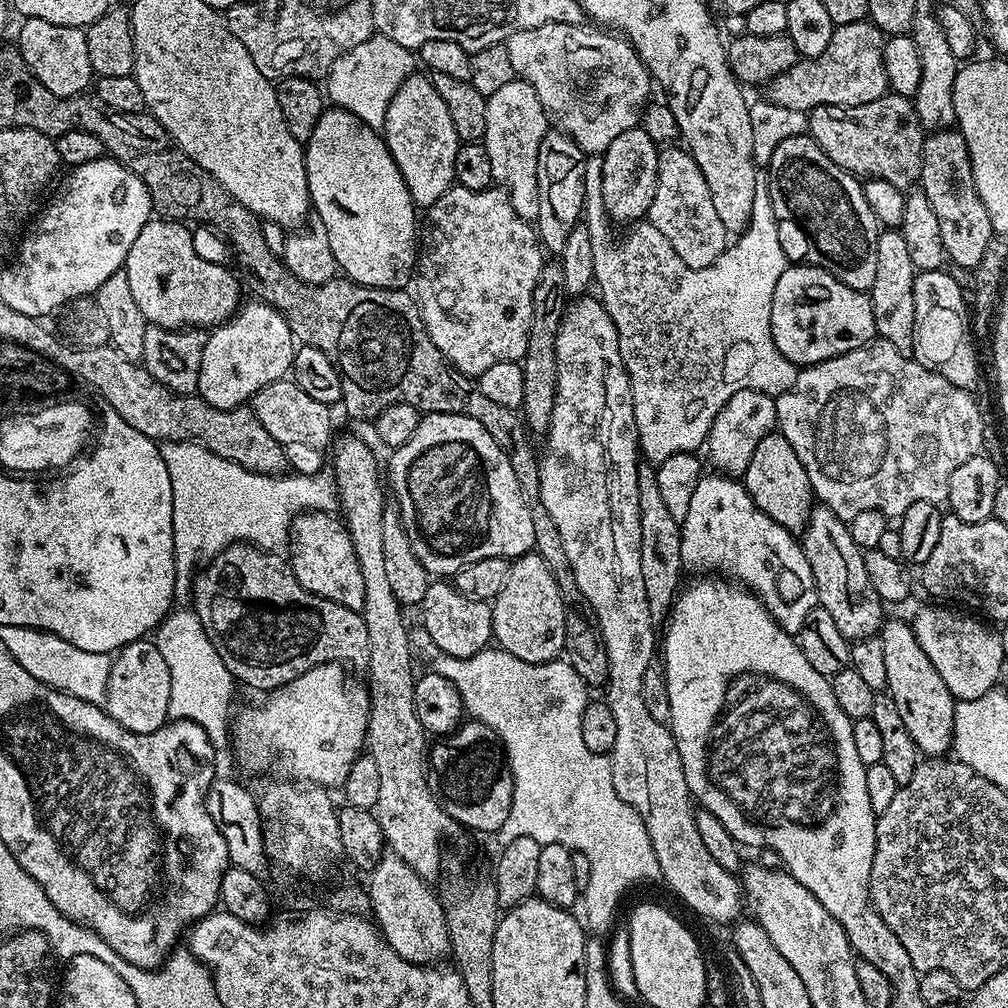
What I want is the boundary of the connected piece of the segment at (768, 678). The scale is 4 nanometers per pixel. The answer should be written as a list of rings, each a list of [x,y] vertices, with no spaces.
[[[724,578],[704,579],[708,580],[696,580],[688,589],[685,587],[683,591],[677,595],[676,602],[672,605],[671,613],[667,617],[666,627],[663,629],[665,632],[662,632],[662,652],[664,648],[664,664],[662,663],[662,671],[664,673],[664,681],[666,682],[666,690],[670,690],[670,718],[668,719],[668,724],[672,730],[672,737],[676,739],[678,758],[682,762],[682,770],[686,774],[686,786],[688,787],[689,797],[691,797],[699,807],[701,804],[701,806],[704,807],[738,843],[745,844],[748,848],[769,848],[770,851],[776,852],[777,858],[781,860],[779,863],[783,865],[794,878],[798,878],[798,882],[802,882],[802,886],[806,886],[806,890],[810,890],[810,894],[814,894],[814,898],[818,898],[818,902],[822,902],[822,906],[826,906],[826,910],[830,910],[832,917],[841,924],[844,928],[846,938],[850,942],[853,953],[855,953],[859,959],[870,962],[870,966],[878,966],[878,970],[882,970],[882,974],[886,974],[886,978],[892,984],[893,989],[915,989],[918,984],[918,973],[914,966],[914,962],[910,962],[910,954],[906,954],[906,946],[902,946],[902,942],[898,942],[898,934],[894,934],[894,930],[890,930],[890,926],[886,926],[886,922],[882,922],[882,918],[877,914],[876,908],[872,905],[872,899],[870,898],[870,866],[874,862],[874,850],[876,849],[876,818],[878,813],[874,810],[870,810],[870,800],[867,797],[866,791],[866,765],[862,762],[862,758],[858,758],[858,749],[854,746],[854,730],[852,729],[853,720],[844,713],[842,706],[838,706],[838,698],[834,698],[831,679],[818,673],[817,670],[814,670],[814,667],[810,666],[810,663],[807,662],[800,646],[794,639],[793,633],[782,630],[782,626],[771,616],[771,614],[769,614],[766,610],[766,606],[756,597],[756,595],[749,592],[747,588],[741,586],[739,583],[729,582]]]

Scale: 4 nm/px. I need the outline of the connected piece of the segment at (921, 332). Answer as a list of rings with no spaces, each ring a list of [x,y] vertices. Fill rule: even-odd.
[[[948,271],[919,272],[914,282],[914,346],[912,356],[926,370],[968,368],[979,373],[976,348],[972,345],[972,328],[968,325],[969,301],[964,301],[957,280]]]

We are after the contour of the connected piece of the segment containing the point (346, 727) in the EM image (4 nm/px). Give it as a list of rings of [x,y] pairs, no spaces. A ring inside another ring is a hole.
[[[319,664],[310,670],[306,670],[306,674],[302,674],[298,678],[291,680],[289,684],[283,684],[281,688],[275,689],[271,693],[272,696],[265,702],[261,708],[248,708],[240,717],[237,718],[236,724],[234,720],[234,730],[236,733],[232,736],[232,748],[236,751],[236,760],[248,772],[264,772],[271,766],[272,760],[276,760],[280,756],[280,764],[285,768],[287,775],[296,782],[307,782],[312,786],[319,786],[325,790],[339,789],[346,782],[346,774],[350,774],[350,766],[354,766],[354,762],[362,755],[366,748],[368,738],[368,713],[370,711],[370,693],[363,683],[355,684],[350,677],[347,676],[345,665],[343,664]]]

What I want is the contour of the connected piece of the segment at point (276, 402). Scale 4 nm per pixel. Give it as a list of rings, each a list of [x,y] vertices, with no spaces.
[[[292,378],[270,382],[272,388],[272,418],[266,420],[266,430],[286,454],[293,473],[314,476],[325,467],[330,456],[332,412],[329,405],[316,402]]]

